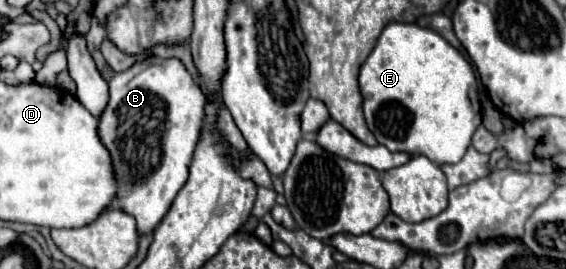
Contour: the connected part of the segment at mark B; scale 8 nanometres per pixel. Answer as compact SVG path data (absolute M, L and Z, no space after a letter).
M157 56L147 58L135 62L129 70L119 72L109 80L109 102L99 116L97 134L111 154L113 172L117 180L115 204L137 220L139 236L149 234L157 228L157 224L171 208L173 198L187 182L191 156L203 124L203 106L205 106L203 92L199 90L191 74L185 70L185 66L175 58L171 60L163 60Z

